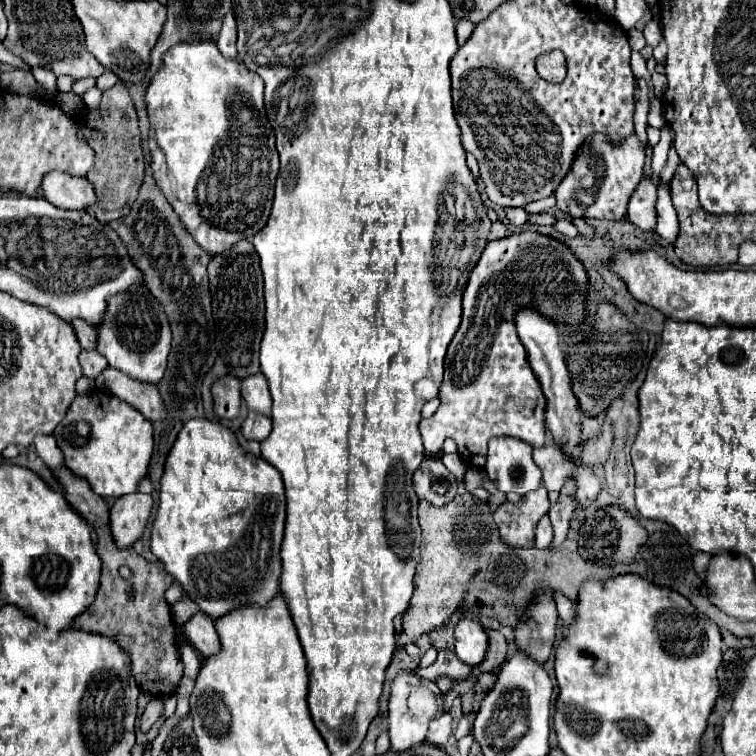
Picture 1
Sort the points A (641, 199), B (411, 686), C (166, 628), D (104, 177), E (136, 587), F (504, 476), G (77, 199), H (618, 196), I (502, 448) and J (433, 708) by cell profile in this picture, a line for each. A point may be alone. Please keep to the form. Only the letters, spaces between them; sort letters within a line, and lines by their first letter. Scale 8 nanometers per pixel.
A
B J
C E
D
F I
G
H

